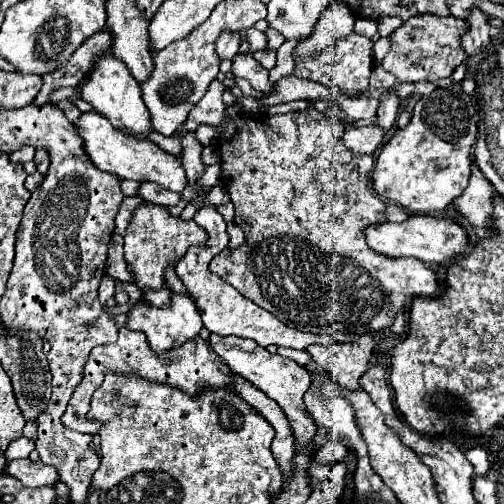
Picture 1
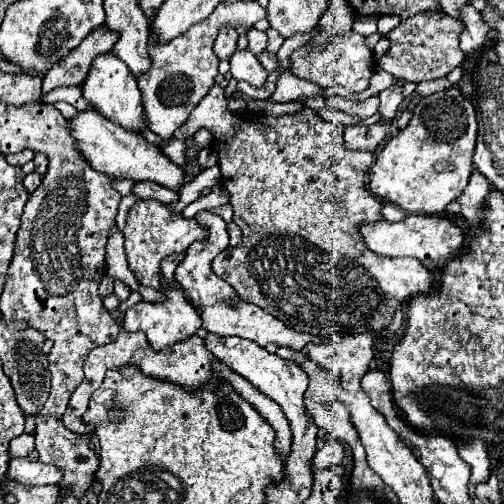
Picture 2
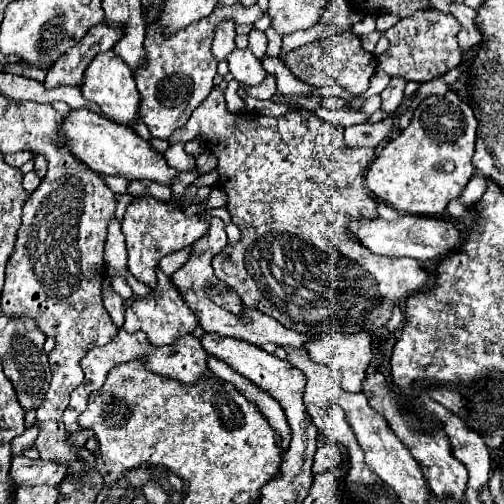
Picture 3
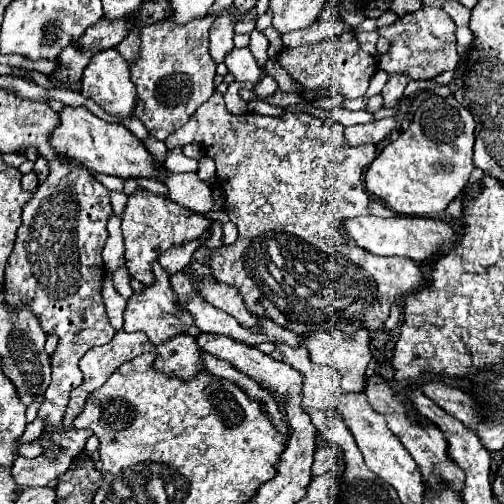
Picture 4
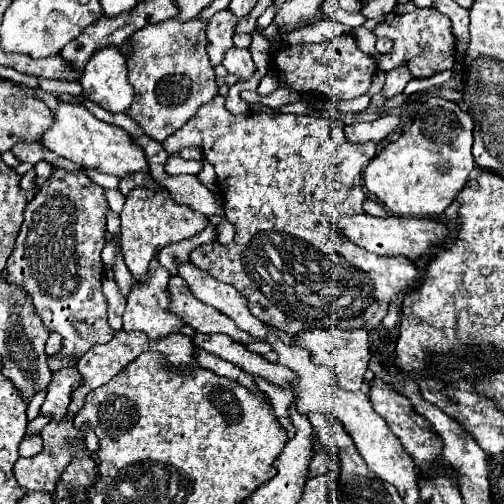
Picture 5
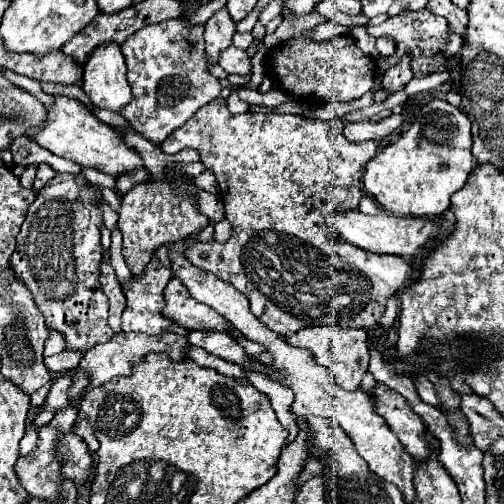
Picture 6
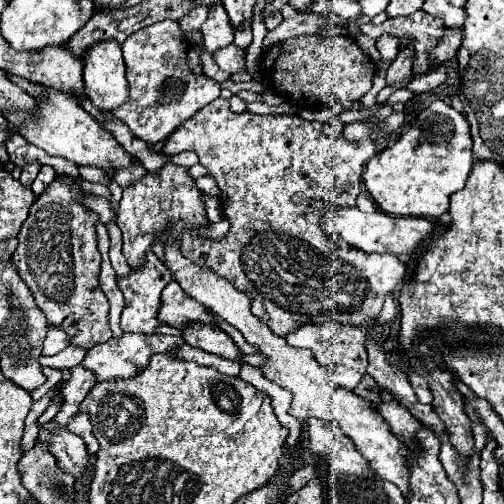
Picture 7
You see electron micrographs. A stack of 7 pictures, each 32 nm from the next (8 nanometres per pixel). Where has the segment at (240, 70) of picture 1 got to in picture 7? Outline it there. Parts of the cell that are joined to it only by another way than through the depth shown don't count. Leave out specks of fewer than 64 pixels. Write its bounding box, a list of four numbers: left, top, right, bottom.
[214,44,246,74]

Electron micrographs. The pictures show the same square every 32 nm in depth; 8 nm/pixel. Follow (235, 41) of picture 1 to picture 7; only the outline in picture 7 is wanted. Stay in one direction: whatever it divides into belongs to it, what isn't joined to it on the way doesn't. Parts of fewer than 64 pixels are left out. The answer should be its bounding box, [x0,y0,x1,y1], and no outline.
[200,6,234,52]

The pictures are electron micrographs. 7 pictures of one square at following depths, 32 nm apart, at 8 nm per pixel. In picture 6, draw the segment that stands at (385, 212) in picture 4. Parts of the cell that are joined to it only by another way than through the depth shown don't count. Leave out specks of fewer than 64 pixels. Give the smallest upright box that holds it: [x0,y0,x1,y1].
[359,193,382,215]

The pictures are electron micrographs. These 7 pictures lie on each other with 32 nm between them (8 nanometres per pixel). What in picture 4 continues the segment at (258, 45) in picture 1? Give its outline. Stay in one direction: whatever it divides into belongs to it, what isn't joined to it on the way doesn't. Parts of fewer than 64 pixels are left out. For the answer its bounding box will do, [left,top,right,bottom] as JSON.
[250,30,269,71]

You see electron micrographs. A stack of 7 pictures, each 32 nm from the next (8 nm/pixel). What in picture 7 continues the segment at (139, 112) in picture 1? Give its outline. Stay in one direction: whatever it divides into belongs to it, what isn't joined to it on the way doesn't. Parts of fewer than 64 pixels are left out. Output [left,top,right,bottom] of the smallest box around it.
[84,40,128,110]

